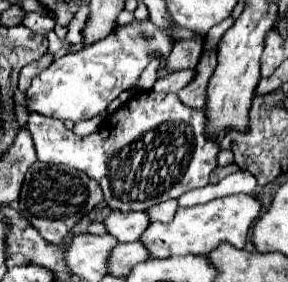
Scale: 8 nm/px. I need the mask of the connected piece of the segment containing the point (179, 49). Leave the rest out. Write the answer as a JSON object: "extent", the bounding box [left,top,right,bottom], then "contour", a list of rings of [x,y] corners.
{"extent":[167,34,203,72],"contour":[[[195,34],[191,40],[179,40],[175,42],[169,58],[167,58],[167,68],[179,72],[185,68],[195,68],[203,52],[203,34]]]}

